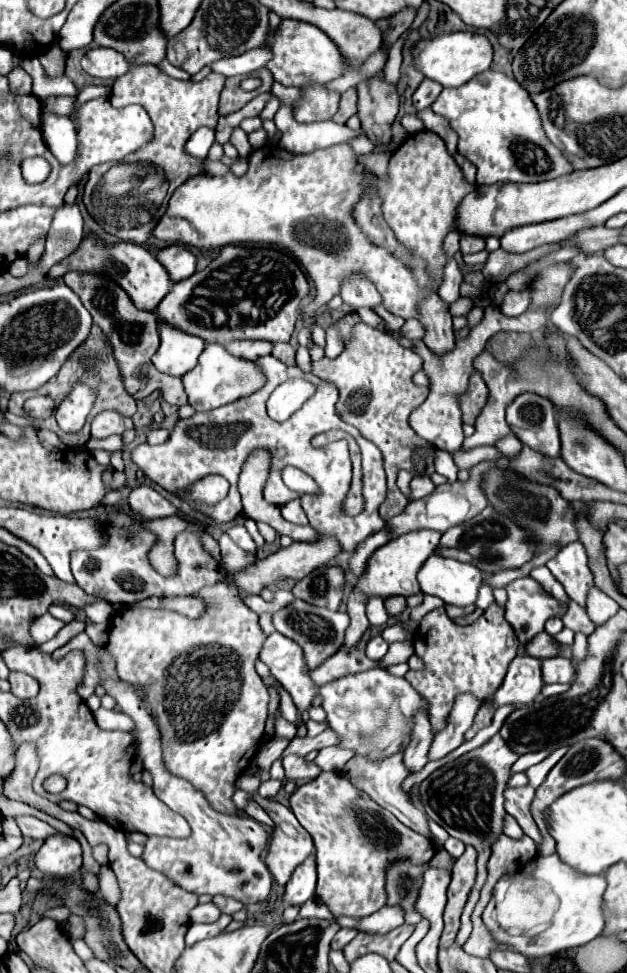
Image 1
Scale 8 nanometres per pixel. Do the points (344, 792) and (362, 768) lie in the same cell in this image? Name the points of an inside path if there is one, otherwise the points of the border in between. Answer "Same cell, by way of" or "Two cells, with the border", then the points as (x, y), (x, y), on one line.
Two cells, with the border (341, 772), (354, 787), (364, 792), (374, 803), (377, 803), (381, 808), (387, 809), (400, 823), (415, 831)

